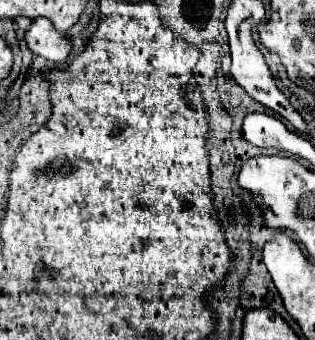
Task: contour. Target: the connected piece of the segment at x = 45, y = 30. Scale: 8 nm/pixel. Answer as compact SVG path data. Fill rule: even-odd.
M46 18L32 20L32 26L28 28L24 40L36 56L42 56L50 62L64 62L72 48L70 40L60 34Z

